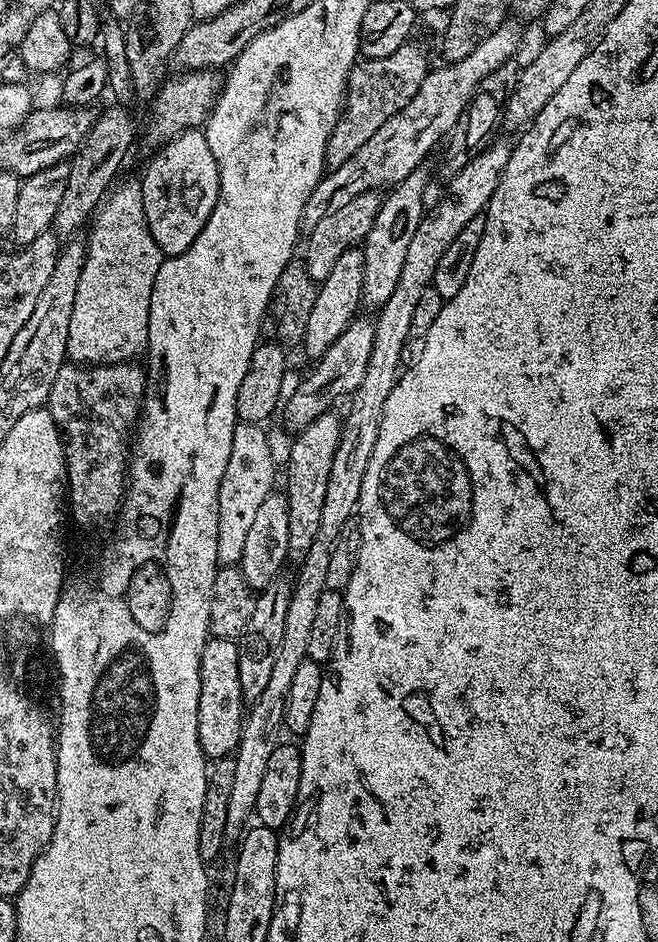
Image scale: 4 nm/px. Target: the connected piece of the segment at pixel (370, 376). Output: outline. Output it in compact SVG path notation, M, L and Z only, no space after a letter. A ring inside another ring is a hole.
M497 139L489 143L486 150L479 152L458 174L454 174L448 181L448 189L444 192L444 197L436 204L436 209L431 209L430 214L426 214L420 220L418 230L414 230L414 239L410 241L410 247L406 250L406 258L402 265L402 275L398 277L398 286L394 286L394 294L379 309L375 317L376 329L374 330L374 347L370 350L370 362L366 365L366 374L362 377L362 383L358 385L358 390L354 390L347 401L348 413L343 413L342 427L340 429L340 441L338 450L334 450L334 462L330 462L330 479L326 482L326 502L322 502L322 526L318 526L318 535L314 538L314 543L310 550L306 550L303 560L299 561L296 572L296 580L291 581L292 593L290 594L290 606L286 606L286 627L282 629L282 647L278 649L278 655L274 661L274 666L270 673L268 685L258 694L256 700L247 705L244 725L240 731L240 741L234 753L234 783L230 789L230 803L228 813L226 813L226 836L236 838L245 831L250 817L255 813L258 802L258 790L262 786L262 773L266 770L266 762L270 759L270 754L274 754L276 745L281 743L282 725L284 723L284 711L286 710L286 698L290 694L290 682L294 679L294 670L305 660L308 655L306 645L310 643L310 629L314 623L318 598L326 591L326 569L330 562L330 550L334 548L334 542L338 538L341 528L344 528L353 517L356 516L356 503L362 494L362 478L366 478L366 466L370 466L370 454L374 454L374 442L378 442L378 426L382 418L382 406L386 406L386 398L390 398L390 390L394 390L397 379L402 371L400 359L404 356L404 347L410 344L410 321L414 318L414 309L422 299L422 293L432 287L434 270L438 266L442 254L446 254L450 242L458 238L458 233L470 222L470 218L481 215L488 207L490 198L500 181L502 170L506 170L506 162L510 162L510 154L514 147L513 141Z

